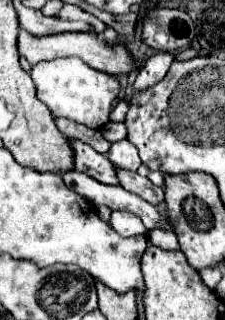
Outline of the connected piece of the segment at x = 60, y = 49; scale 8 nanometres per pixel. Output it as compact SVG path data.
M19 31L19 53L25 55L31 65L35 65L39 61L51 61L51 59L61 59L61 57L73 57L75 55L83 63L87 63L89 67L95 67L97 71L103 71L103 73L109 73L109 75L121 75L121 73L129 73L131 69L135 69L133 59L123 45L119 45L119 43L107 45L101 37L91 35L91 33L59 33L59 35L33 37L33 35L27 35L25 31Z

